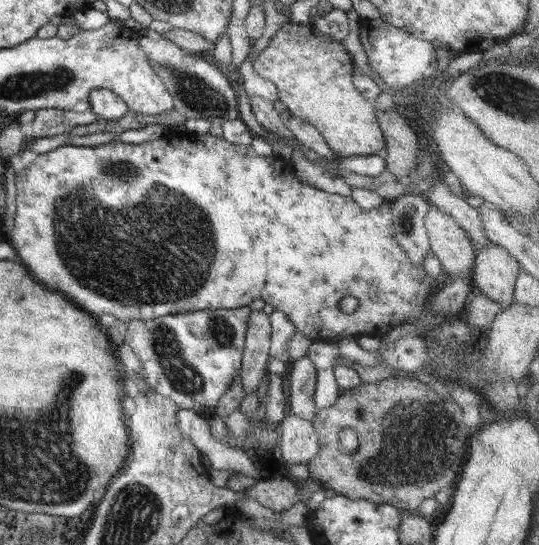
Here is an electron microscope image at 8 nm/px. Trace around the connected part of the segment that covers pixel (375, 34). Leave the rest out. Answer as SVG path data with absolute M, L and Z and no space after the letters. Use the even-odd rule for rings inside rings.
M381 16L375 19L361 19L359 34L371 69L379 74L379 78L389 85L393 93L404 86L412 86L413 82L421 78L434 78L437 57L433 43L411 36L408 32L389 24Z

